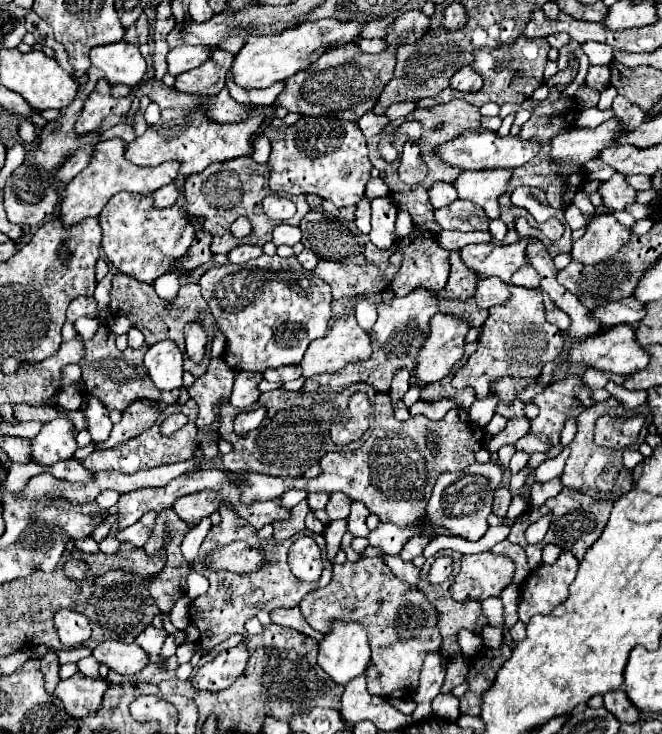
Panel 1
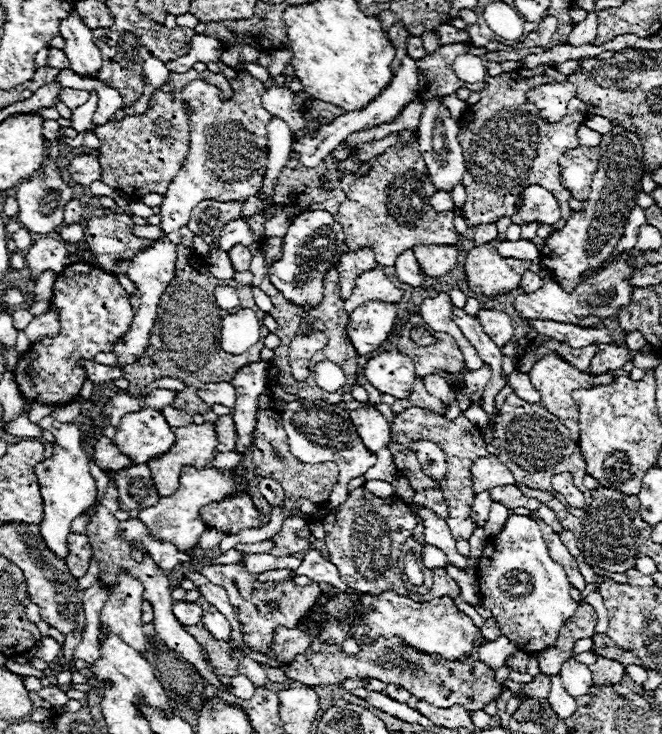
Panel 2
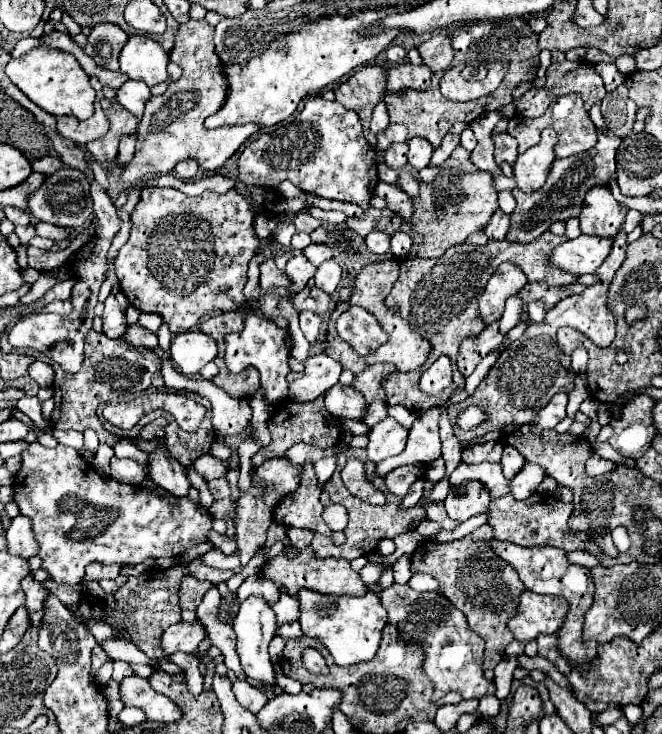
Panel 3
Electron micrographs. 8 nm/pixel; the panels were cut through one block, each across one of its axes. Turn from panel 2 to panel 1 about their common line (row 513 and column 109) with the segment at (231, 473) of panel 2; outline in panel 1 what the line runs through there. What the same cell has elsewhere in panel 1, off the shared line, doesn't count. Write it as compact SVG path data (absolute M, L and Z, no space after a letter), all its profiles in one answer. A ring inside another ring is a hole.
M104 140L96 146L90 164L64 188L60 210L58 210L58 220L64 222L64 226L74 226L76 222L84 218L96 218L106 202L126 190L142 196L152 196L160 186L170 184L178 176L178 162L164 162L160 166L136 166L124 158L124 146L126 142L122 140Z

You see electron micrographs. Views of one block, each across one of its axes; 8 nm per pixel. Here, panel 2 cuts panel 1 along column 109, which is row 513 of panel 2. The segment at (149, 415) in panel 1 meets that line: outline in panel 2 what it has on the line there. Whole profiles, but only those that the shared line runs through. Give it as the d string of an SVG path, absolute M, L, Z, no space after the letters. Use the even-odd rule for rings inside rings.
M426 488L422 492L416 492L414 496L416 502L432 508L434 512L438 512L442 518L448 516L448 506L446 506L446 500L444 500L444 494L440 488Z

